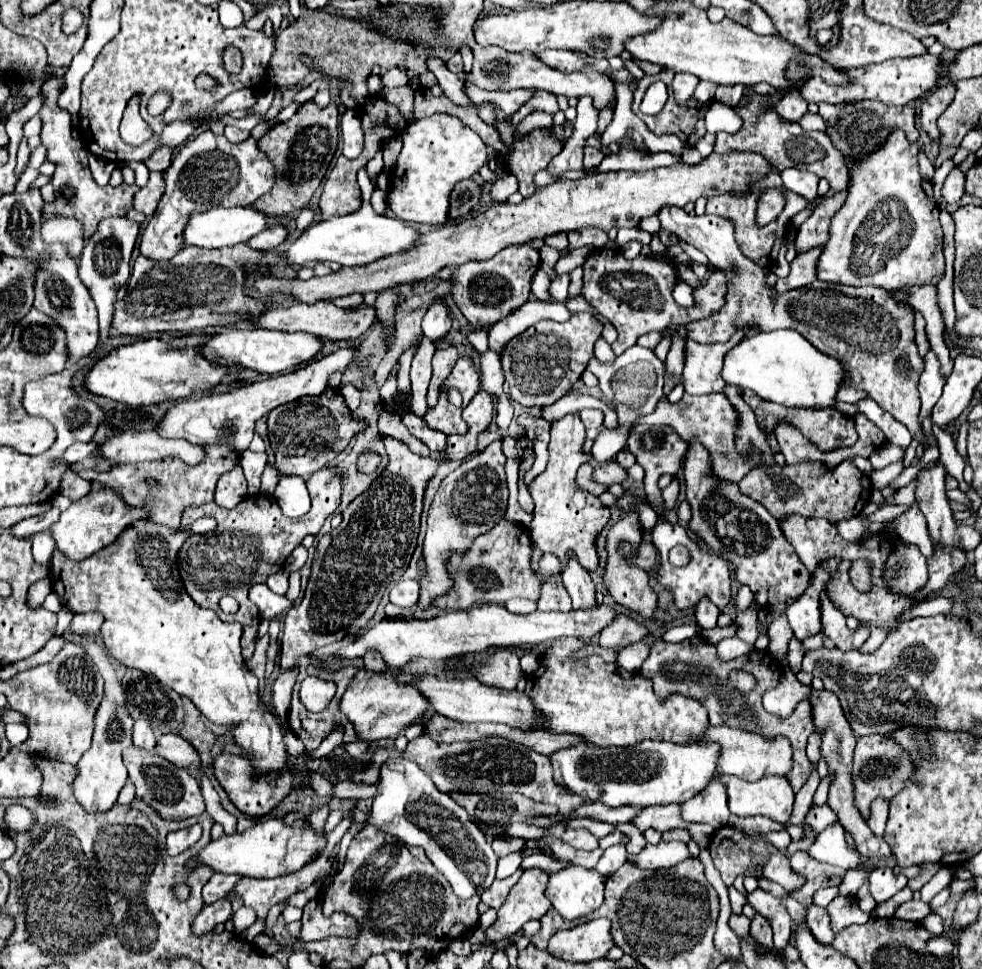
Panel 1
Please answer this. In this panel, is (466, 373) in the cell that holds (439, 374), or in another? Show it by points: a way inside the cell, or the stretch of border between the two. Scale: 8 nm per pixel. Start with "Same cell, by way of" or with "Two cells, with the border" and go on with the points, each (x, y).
Two cells, with the border (446, 383), (447, 377), (453, 370), (454, 362), (461, 355), (470, 355), (474, 359), (476, 368), (479, 370)

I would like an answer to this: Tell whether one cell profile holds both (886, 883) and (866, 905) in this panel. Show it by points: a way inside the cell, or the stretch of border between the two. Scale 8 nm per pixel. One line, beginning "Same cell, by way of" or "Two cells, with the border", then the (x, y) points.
Two cells, with the border (868, 874), (869, 891), (873, 899), (878, 904)

